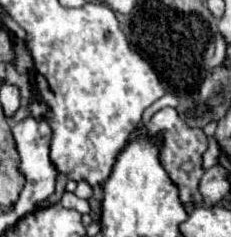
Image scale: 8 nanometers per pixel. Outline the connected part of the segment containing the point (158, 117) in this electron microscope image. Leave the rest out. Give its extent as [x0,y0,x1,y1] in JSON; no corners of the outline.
[147,107,207,203]

